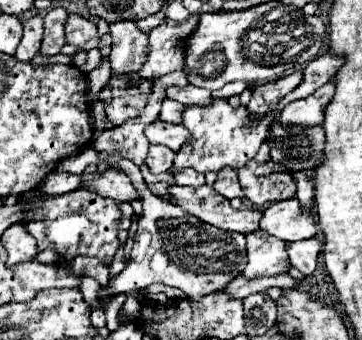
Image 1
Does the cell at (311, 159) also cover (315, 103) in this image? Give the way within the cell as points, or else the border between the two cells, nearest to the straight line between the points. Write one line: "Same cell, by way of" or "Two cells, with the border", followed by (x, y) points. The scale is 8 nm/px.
Two cells, with the border (277, 121), (284, 126), (296, 125), (314, 127), (317, 125), (323, 125)

